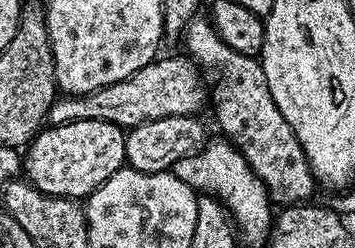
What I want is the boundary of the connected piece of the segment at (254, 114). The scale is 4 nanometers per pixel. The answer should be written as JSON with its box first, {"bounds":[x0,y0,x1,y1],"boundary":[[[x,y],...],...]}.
{"bounds":[182,18,318,206],"boundary":[[[208,18],[191,20],[184,31],[182,43],[183,51],[196,61],[210,89],[210,104],[216,107],[216,120],[225,132],[221,133],[240,149],[255,168],[269,197],[280,206],[296,206],[311,201],[312,191],[318,188],[317,181],[294,130],[290,130],[290,122],[282,118],[282,110],[278,110],[270,94],[259,59],[238,54],[238,50],[226,46]]]}

